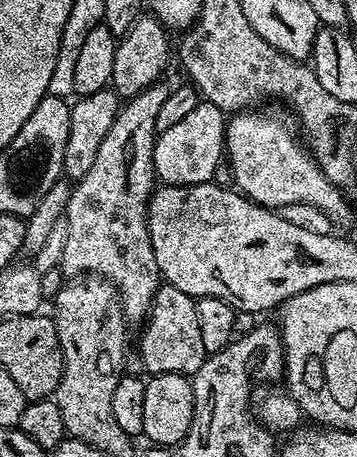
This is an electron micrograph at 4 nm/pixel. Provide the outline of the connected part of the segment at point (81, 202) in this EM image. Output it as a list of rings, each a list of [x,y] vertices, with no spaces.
[[[160,81],[153,83],[121,106],[114,125],[110,125],[110,133],[106,133],[98,149],[98,158],[94,160],[93,167],[86,172],[86,177],[75,180],[62,220],[64,248],[60,251],[60,267],[65,271],[65,276],[80,277],[85,273],[95,273],[99,278],[107,279],[120,295],[120,305],[128,321],[147,320],[156,291],[162,286],[162,276],[148,232],[148,201],[154,190],[152,154],[158,134],[158,112],[162,110],[162,101],[166,101],[169,92],[169,88],[162,84]]]

